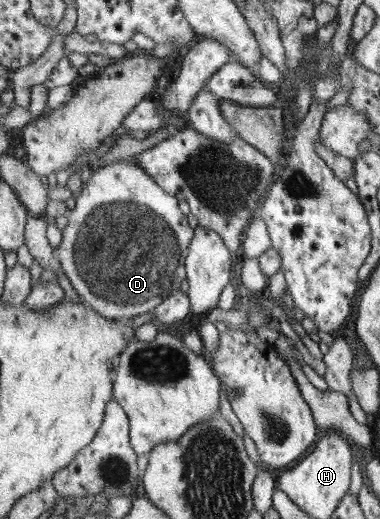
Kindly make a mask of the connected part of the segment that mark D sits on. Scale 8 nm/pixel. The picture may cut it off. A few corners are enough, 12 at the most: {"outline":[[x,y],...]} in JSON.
{"outline":[[133,157],[82,185],[55,249],[99,315],[153,313],[195,231]]}

